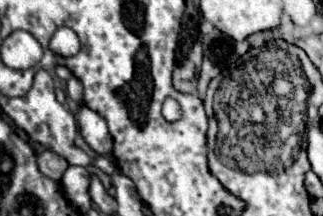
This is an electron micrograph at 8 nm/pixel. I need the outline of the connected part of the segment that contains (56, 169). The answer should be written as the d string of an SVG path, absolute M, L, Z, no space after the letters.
M42 151L42 153L38 153L38 169L48 179L60 181L62 175L64 175L64 171L68 169L68 161L62 159L60 155L52 153L52 151Z

